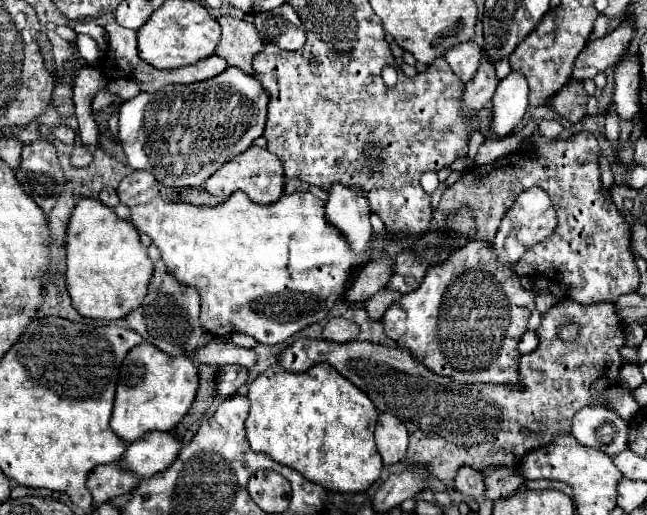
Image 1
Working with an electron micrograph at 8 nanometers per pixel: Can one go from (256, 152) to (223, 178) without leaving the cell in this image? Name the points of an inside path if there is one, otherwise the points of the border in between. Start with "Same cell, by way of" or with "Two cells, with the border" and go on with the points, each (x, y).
Same cell, by way of (228, 181)

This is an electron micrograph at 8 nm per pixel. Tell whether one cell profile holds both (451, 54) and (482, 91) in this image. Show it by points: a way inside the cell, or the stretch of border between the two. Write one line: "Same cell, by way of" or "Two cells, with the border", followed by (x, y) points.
Two cells, with the border (465, 84), (469, 83), (476, 76), (479, 67), (479, 62), (480, 59), (483, 57), (483, 54)

